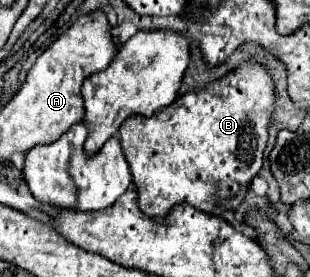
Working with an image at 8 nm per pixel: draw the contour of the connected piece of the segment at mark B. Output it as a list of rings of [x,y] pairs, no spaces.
[[[250,61],[246,63],[244,67],[236,69],[234,75],[228,73],[226,77],[214,81],[214,83],[208,83],[206,87],[202,89],[194,89],[182,97],[178,97],[174,103],[170,103],[168,107],[160,109],[156,115],[152,117],[140,117],[140,115],[134,115],[130,119],[124,121],[124,125],[120,127],[120,145],[122,145],[122,151],[124,151],[124,157],[130,165],[130,173],[132,173],[132,181],[134,181],[134,187],[136,187],[136,193],[138,193],[138,207],[140,211],[144,211],[144,215],[148,217],[166,217],[168,211],[176,205],[176,203],[188,203],[192,207],[196,207],[198,211],[204,211],[204,213],[214,213],[214,215],[222,215],[224,211],[234,211],[238,209],[238,205],[244,201],[246,197],[246,191],[248,191],[248,185],[250,181],[258,175],[258,171],[262,169],[262,153],[264,153],[264,147],[266,147],[266,141],[268,141],[268,125],[270,125],[270,115],[274,113],[274,101],[276,101],[276,95],[274,95],[274,85],[272,85],[272,79],[268,75],[268,69],[256,61]]]

